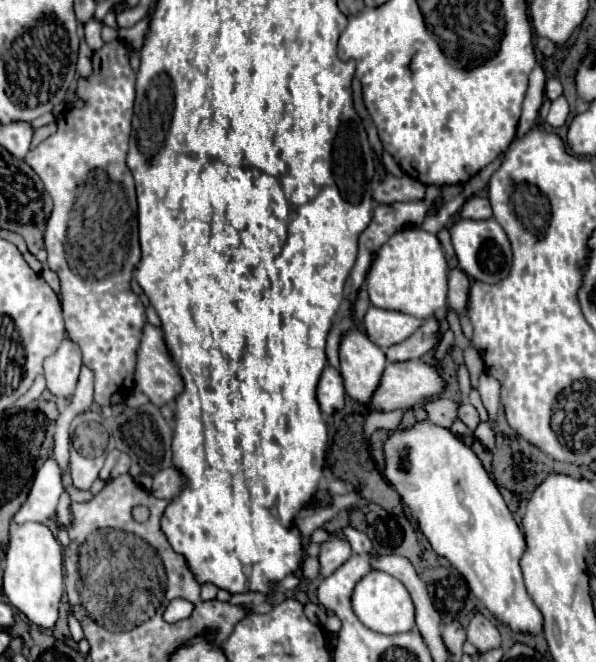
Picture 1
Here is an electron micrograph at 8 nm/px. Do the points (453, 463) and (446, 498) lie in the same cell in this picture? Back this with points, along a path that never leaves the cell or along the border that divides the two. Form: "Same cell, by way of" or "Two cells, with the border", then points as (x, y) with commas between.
Same cell, by way of (447, 481)

